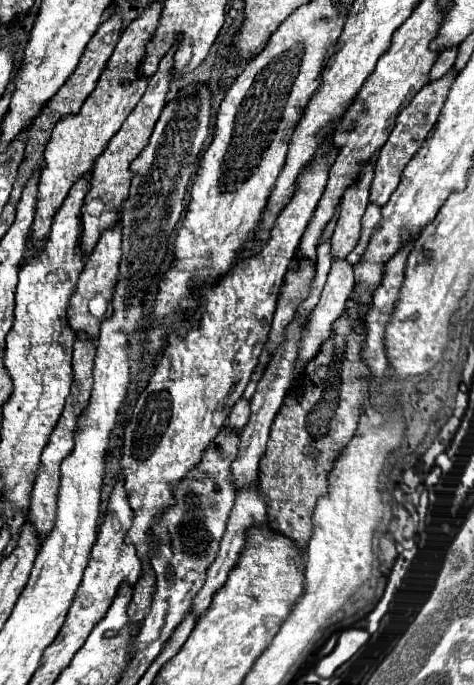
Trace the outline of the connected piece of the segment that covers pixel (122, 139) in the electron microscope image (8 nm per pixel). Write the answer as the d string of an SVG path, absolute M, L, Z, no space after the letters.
M177 44L173 46L173 50L169 50L161 58L155 76L149 78L149 86L147 86L143 98L133 108L133 112L127 116L127 120L123 122L119 132L109 140L105 152L95 160L95 168L91 172L91 190L85 196L85 209L89 214L83 210L83 234L81 234L83 254L91 252L91 248L95 246L95 240L99 240L99 232L111 228L119 220L119 208L121 208L121 202L127 198L129 184L131 184L129 164L147 146L147 136L151 136L151 128L155 126L155 120L159 118L159 112L163 110L165 98L167 98L167 92L169 92L169 86L171 86L173 64L175 64L171 52L175 52L175 50L177 50Z

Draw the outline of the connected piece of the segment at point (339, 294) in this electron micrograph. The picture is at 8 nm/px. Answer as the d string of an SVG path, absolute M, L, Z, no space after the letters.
M345 258L333 260L331 262L331 272L327 276L323 294L321 294L321 300L315 306L315 310L311 312L307 328L303 330L303 340L301 340L301 348L299 348L295 380L299 378L301 368L305 366L307 358L315 356L315 352L321 346L321 342L327 340L327 334L331 334L333 320L339 318L339 314L345 308L345 300L353 294L353 284L355 284L353 266Z

